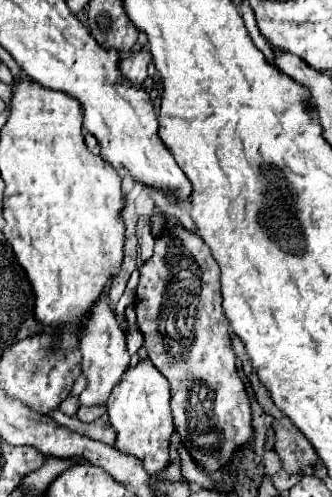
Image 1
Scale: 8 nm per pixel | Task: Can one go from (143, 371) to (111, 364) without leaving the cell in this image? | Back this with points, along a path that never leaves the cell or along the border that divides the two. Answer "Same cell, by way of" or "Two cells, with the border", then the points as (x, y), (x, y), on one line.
Two cells, with the border (107, 407), (108, 398), (111, 397), (116, 386), (120, 385), (124, 372), (129, 368)

